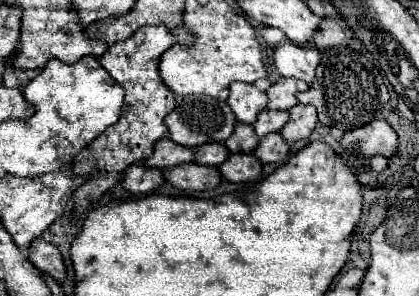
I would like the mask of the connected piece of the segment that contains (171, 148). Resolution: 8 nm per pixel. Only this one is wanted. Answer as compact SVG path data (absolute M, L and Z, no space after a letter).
M164 137L156 143L152 157L146 159L144 165L156 167L156 169L168 169L168 167L176 167L176 165L182 165L182 163L190 163L190 161L194 161L192 149L182 147L174 141L170 141L168 137Z

